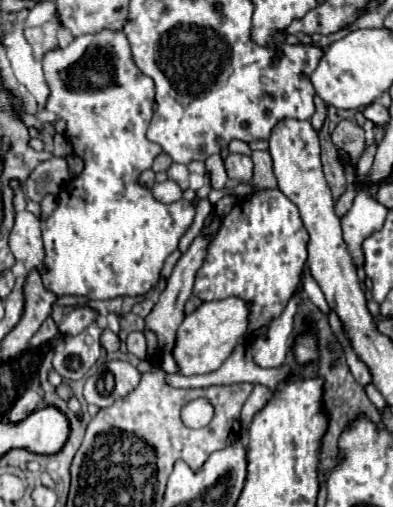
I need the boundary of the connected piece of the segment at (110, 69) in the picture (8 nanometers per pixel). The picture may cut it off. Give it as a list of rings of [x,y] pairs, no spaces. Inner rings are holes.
[[[122,31],[76,37],[66,49],[48,51],[42,59],[44,77],[50,87],[46,109],[66,121],[66,137],[78,157],[84,159],[84,171],[70,181],[58,197],[54,213],[40,221],[46,247],[46,273],[42,277],[46,289],[56,295],[84,295],[88,299],[114,299],[122,295],[144,295],[160,279],[164,259],[178,249],[180,237],[194,221],[196,207],[192,201],[164,205],[152,197],[148,189],[134,181],[134,167],[150,167],[154,157],[162,153],[160,145],[146,139],[146,129],[152,119],[154,85],[136,69],[130,45]]]

